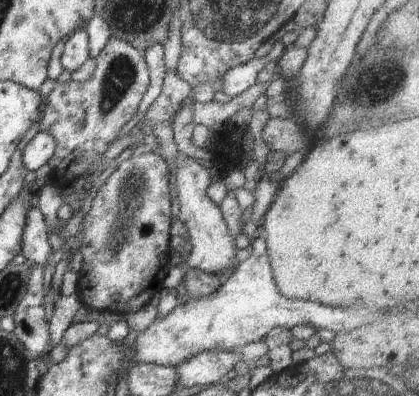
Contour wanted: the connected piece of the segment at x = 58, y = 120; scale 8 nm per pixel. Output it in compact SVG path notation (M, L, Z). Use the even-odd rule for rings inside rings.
M112 36L100 55L96 57L96 67L88 81L72 80L68 82L57 81L54 89L43 97L41 117L38 122L38 131L50 133L56 141L56 147L50 161L50 173L60 177L73 177L74 182L78 177L86 177L86 185L94 172L101 170L103 156L108 147L117 139L122 127L136 115L142 97L147 93L150 83L150 74L146 61L145 51L132 47L129 43Z

